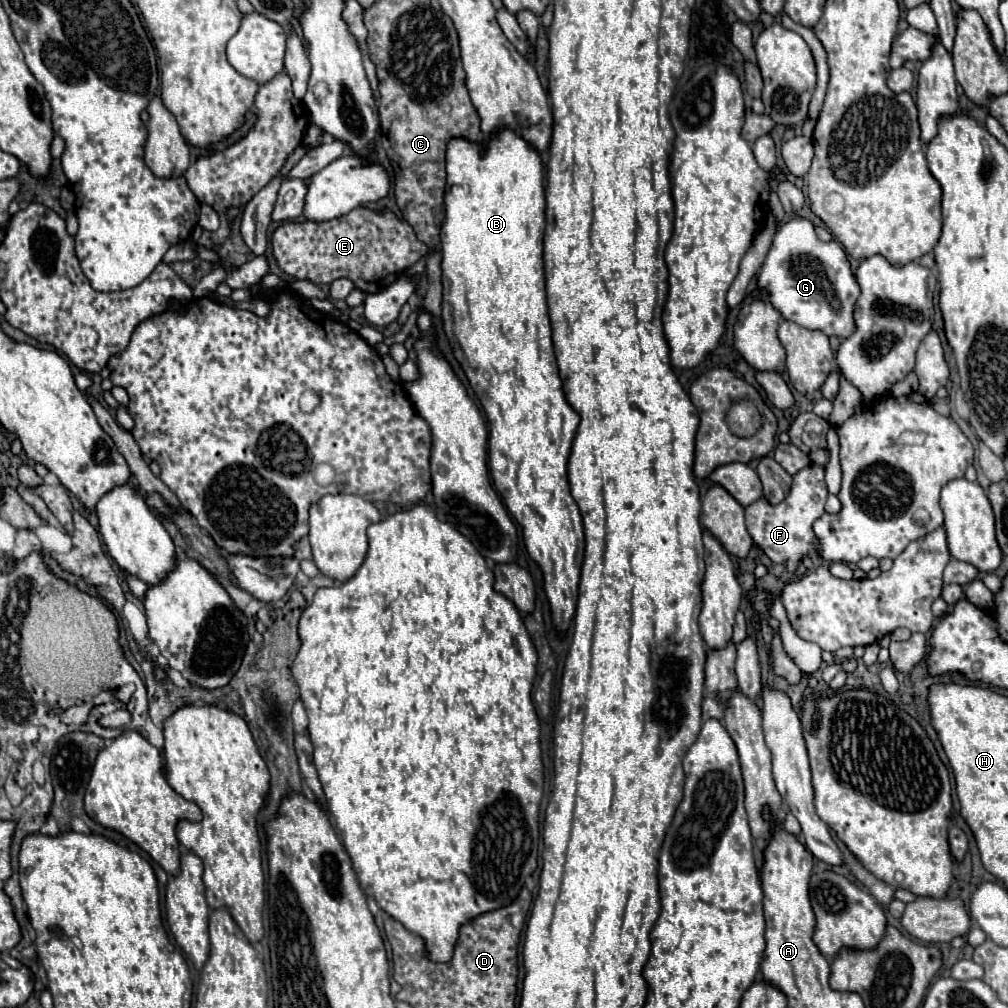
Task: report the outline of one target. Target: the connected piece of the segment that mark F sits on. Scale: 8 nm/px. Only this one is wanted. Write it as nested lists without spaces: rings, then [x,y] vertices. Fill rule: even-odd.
[[[811,463],[803,467],[791,483],[791,491],[787,497],[771,505],[765,497],[759,501],[751,503],[745,507],[745,517],[747,517],[747,531],[755,545],[773,561],[773,563],[783,563],[789,571],[795,571],[801,563],[803,557],[809,553],[819,553],[821,545],[819,539],[813,531],[813,523],[825,513],[825,501],[827,501],[827,483],[825,483],[825,467]]]

